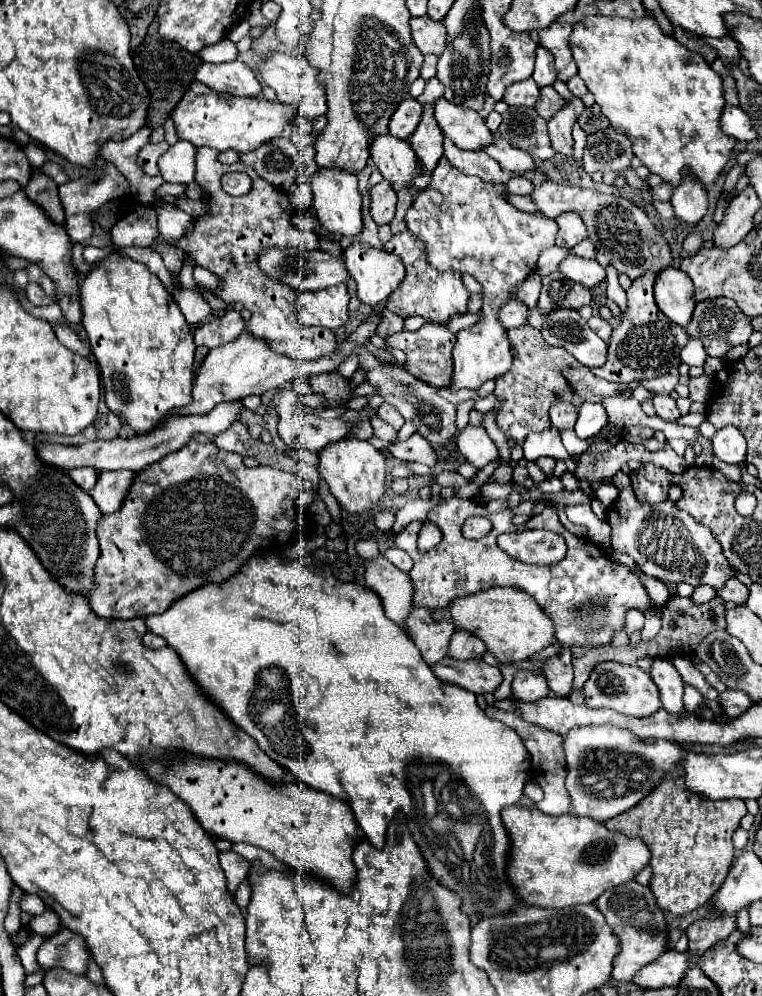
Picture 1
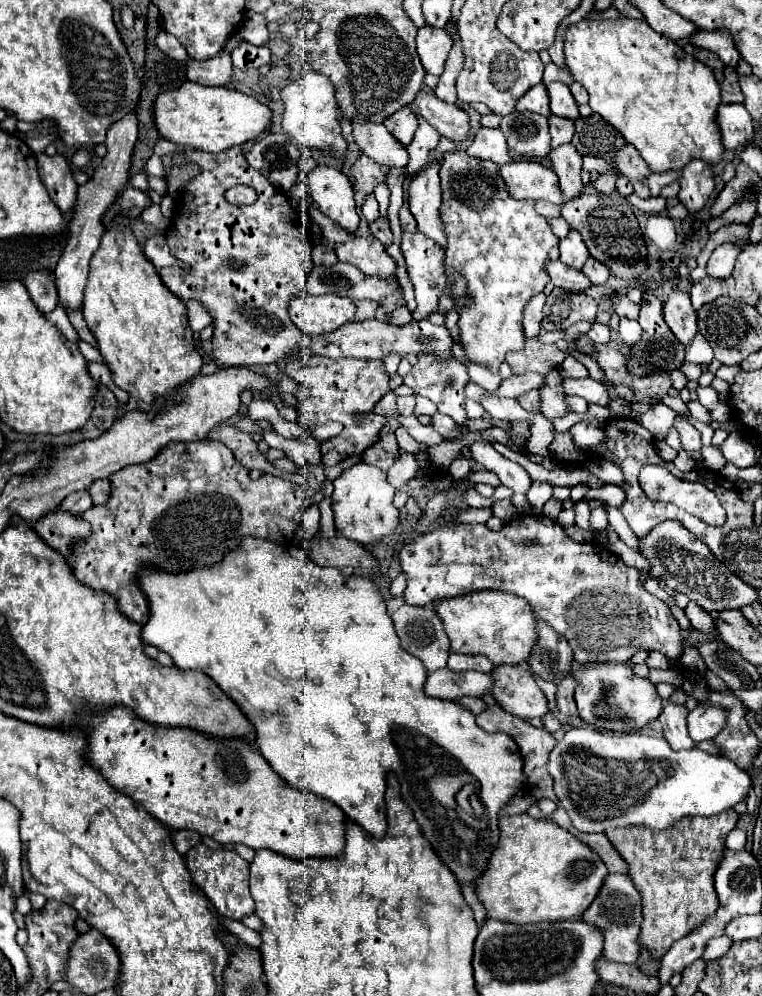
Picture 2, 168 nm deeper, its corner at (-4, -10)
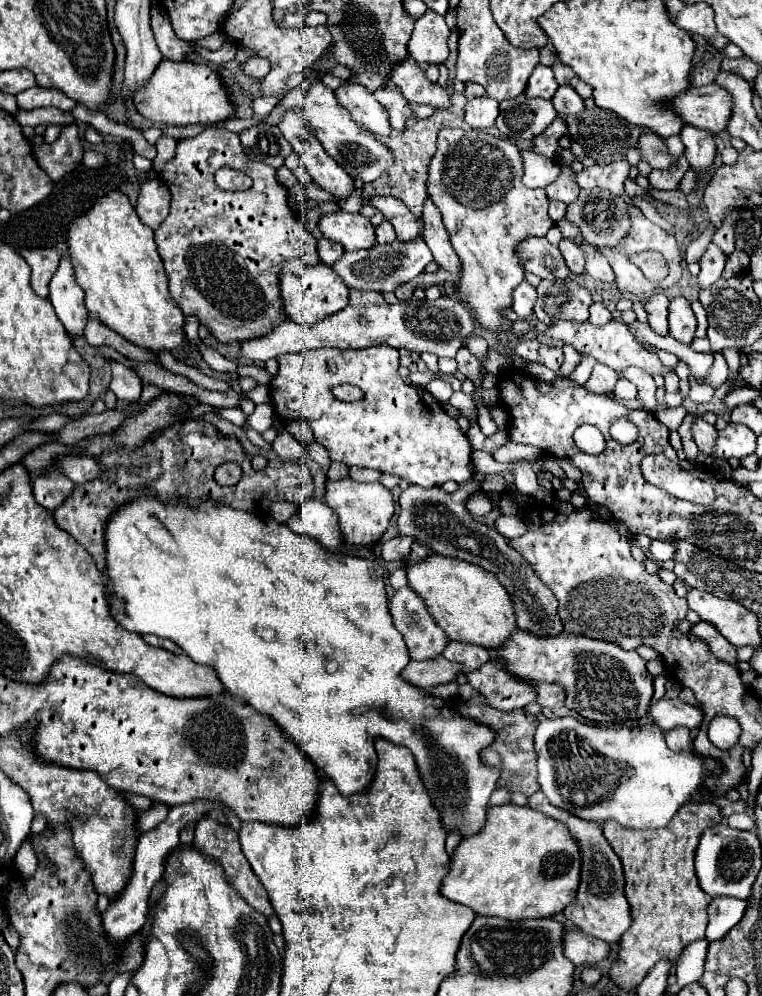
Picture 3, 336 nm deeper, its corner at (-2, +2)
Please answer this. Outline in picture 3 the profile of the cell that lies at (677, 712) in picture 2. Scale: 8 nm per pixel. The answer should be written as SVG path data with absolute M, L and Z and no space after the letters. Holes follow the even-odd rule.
M677 726L677 728L673 728L673 730L669 730L667 734L665 734L665 738L667 738L667 746L671 748L671 750L681 750L681 748L691 748L691 736L689 736L689 728L685 728L685 726Z

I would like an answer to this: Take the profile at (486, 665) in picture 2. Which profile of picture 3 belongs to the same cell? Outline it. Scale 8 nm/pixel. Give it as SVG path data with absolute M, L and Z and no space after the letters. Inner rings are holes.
M449 642L441 656L445 656L451 662L461 664L463 672L467 674L467 672L483 666L489 660L489 650L475 646L475 644L467 644L467 642Z

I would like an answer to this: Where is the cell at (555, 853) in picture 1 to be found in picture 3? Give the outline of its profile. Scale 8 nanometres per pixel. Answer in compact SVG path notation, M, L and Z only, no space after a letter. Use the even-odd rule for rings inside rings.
M503 804L487 810L487 824L479 834L461 840L451 858L451 872L443 880L441 894L469 906L479 916L497 916L505 920L549 918L563 912L565 906L575 900L579 882L581 850L569 828L529 806Z

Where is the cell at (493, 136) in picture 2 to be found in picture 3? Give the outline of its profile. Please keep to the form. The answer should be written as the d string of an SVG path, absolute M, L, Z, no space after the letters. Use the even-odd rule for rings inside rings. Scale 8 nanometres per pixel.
M489 96L469 100L465 106L465 122L477 130L491 128L495 124L497 114L499 114L499 102Z

